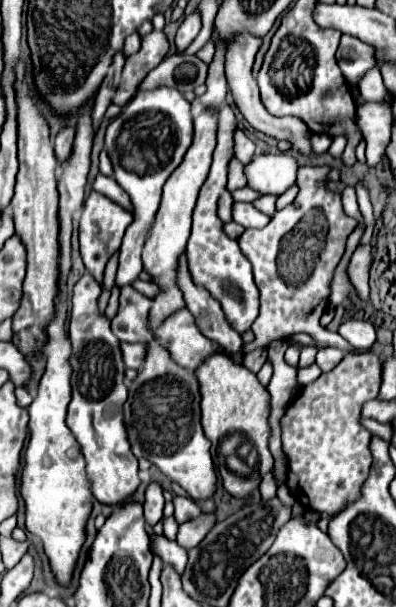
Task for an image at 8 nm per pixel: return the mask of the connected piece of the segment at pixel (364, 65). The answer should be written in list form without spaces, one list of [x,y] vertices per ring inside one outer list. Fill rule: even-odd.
[[[343,34],[341,46],[337,50],[337,64],[345,76],[345,80],[353,86],[359,86],[363,74],[375,68],[375,48],[371,44],[361,42],[355,36]]]

